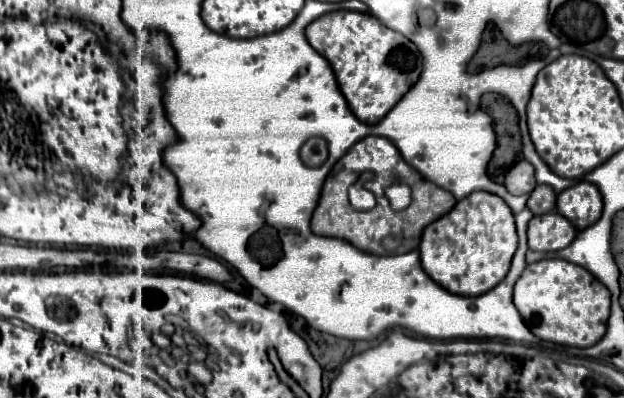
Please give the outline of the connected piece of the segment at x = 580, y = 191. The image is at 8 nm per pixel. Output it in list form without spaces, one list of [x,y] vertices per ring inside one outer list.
[[[579,181],[557,195],[557,211],[565,215],[579,231],[593,225],[601,217],[601,193],[595,185]]]

